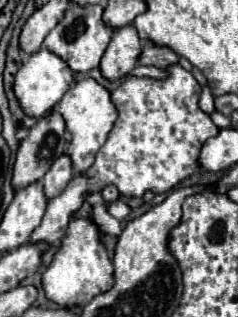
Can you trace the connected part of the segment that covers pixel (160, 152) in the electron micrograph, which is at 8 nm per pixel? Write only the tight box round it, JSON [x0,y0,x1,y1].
[30,64,218,246]

